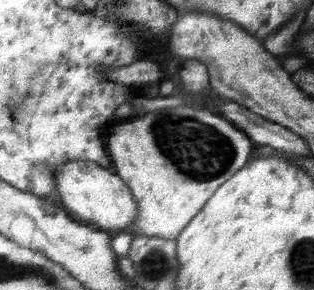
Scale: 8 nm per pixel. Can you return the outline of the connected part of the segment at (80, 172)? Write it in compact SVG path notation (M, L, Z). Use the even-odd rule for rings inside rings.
M73 160L64 164L56 174L60 200L83 221L99 224L103 230L133 231L140 204L127 181L115 170L103 168L94 160Z

